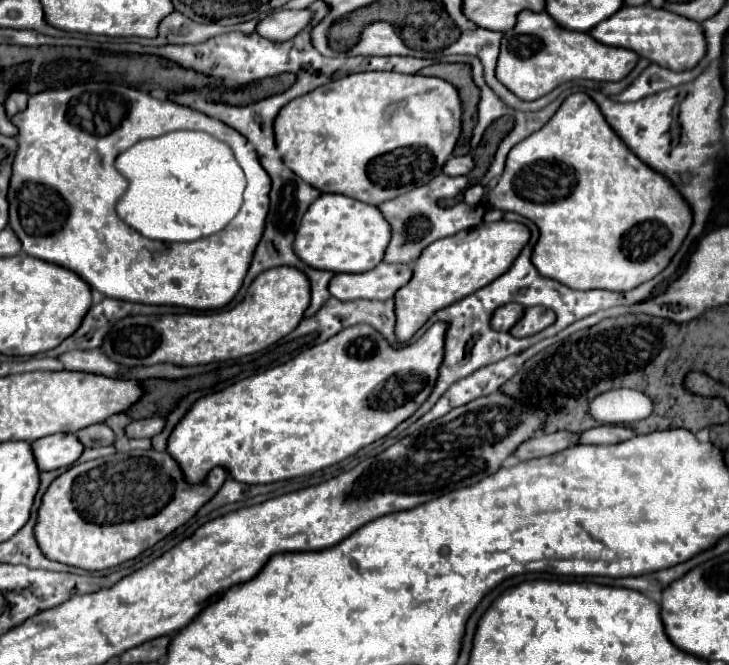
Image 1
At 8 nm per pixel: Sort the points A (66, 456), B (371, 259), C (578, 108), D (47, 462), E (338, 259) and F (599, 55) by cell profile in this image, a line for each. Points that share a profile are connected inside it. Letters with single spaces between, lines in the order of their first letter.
A D
B E
C
F

